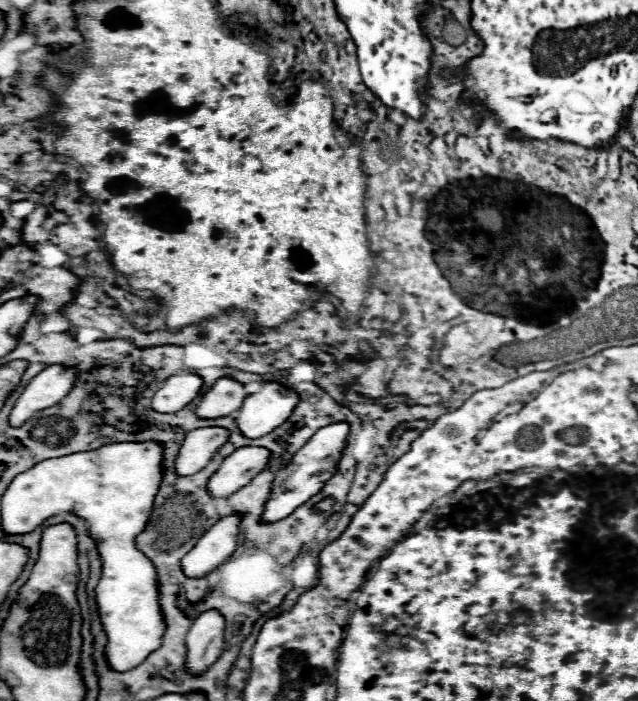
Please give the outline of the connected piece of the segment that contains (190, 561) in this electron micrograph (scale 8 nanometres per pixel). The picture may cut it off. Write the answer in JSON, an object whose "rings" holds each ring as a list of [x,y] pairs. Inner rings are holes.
{"rings":[[[223,516],[213,524],[203,538],[181,558],[181,570],[187,578],[203,578],[215,568],[219,568],[237,548],[239,516]]]}

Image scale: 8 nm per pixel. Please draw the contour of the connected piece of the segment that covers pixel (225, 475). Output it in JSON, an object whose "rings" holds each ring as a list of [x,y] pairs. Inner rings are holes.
{"rings":[[[239,448],[229,454],[217,472],[209,478],[207,490],[213,498],[227,498],[249,484],[263,468],[267,468],[269,452],[265,448]]]}

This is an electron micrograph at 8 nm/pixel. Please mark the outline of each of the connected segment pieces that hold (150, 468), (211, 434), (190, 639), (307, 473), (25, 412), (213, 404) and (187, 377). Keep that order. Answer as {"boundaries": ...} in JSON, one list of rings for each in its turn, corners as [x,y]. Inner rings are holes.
{"boundaries":[[[[123,442],[123,444],[105,444],[91,452],[77,452],[61,458],[49,458],[17,474],[7,490],[1,496],[1,530],[7,536],[29,534],[37,526],[41,526],[47,518],[57,516],[61,512],[71,512],[83,518],[89,526],[89,536],[95,540],[99,556],[101,556],[101,578],[95,588],[95,602],[99,608],[99,618],[103,630],[107,634],[105,660],[111,670],[127,672],[139,666],[153,650],[161,646],[161,636],[165,632],[163,614],[159,608],[159,592],[157,592],[157,574],[155,566],[143,556],[135,546],[135,536],[143,532],[151,510],[153,500],[159,490],[159,482],[163,476],[163,446],[157,442]]],[[[197,428],[185,434],[185,440],[175,458],[175,472],[179,476],[191,476],[207,466],[219,446],[227,442],[229,432],[225,428]]],[[[215,610],[203,612],[193,620],[185,642],[187,644],[185,670],[189,674],[195,676],[205,674],[211,668],[211,664],[221,656],[223,628],[225,628],[225,620]]],[[[335,422],[331,426],[323,426],[323,430],[317,430],[309,438],[309,442],[291,458],[291,462],[283,470],[277,472],[277,476],[273,480],[271,494],[265,502],[265,510],[261,514],[263,524],[271,524],[271,522],[287,518],[295,508],[305,504],[311,496],[315,496],[323,488],[323,484],[337,470],[337,462],[341,458],[343,448],[345,448],[347,434],[349,434],[349,426],[345,422]]],[[[49,366],[39,372],[23,390],[9,414],[9,426],[17,428],[35,412],[41,412],[63,400],[77,380],[77,372],[65,366]]],[[[221,378],[203,394],[195,414],[207,420],[231,416],[241,408],[245,396],[247,396],[247,390],[243,384],[231,378]]],[[[181,372],[167,378],[151,400],[151,408],[161,414],[173,414],[185,408],[201,390],[203,380],[197,374]]]]}

